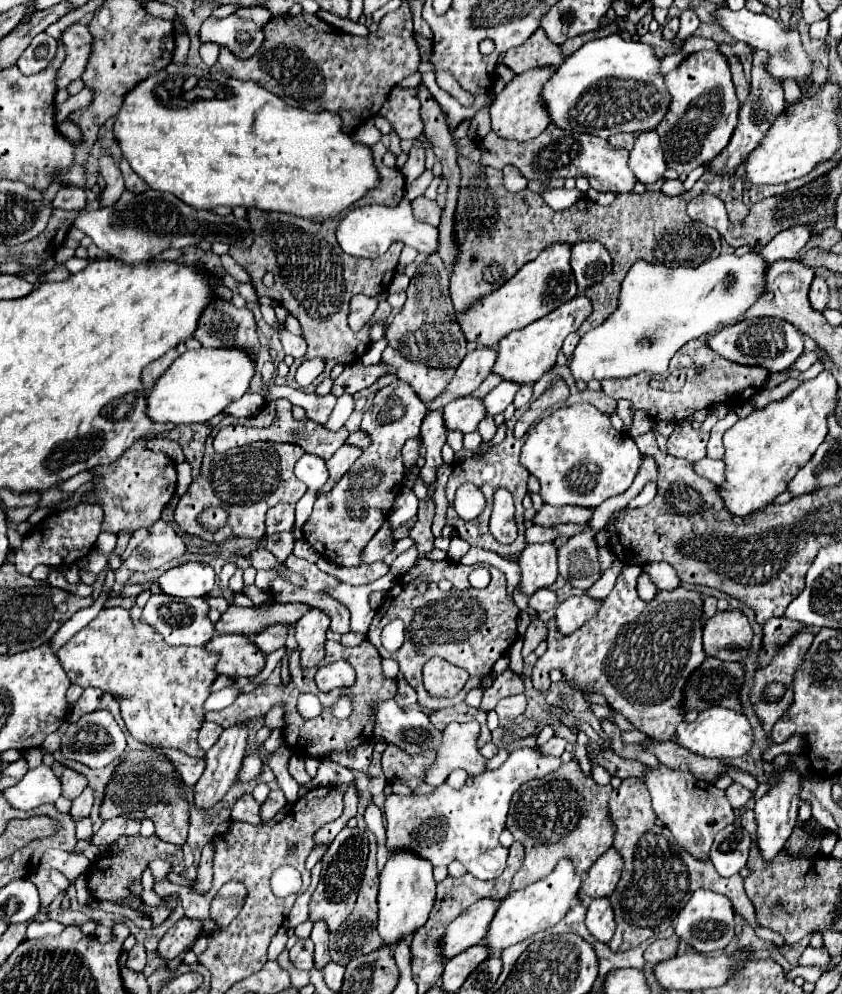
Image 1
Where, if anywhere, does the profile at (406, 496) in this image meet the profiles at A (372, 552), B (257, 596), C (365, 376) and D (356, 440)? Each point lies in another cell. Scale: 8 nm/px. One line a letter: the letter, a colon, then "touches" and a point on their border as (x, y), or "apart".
A: touches (390, 524)
B: apart
C: apart
D: apart

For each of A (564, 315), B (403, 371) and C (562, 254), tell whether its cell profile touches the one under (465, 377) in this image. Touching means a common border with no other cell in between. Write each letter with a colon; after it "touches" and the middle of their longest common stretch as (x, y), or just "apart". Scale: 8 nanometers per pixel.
A: touches (495, 360)
B: touches (444, 388)
C: touches (487, 347)

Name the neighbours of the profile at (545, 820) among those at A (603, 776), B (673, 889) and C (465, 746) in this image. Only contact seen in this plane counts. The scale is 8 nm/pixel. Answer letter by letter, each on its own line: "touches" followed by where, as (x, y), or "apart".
A: touches (598, 784)
B: touches (610, 817)
C: apart

